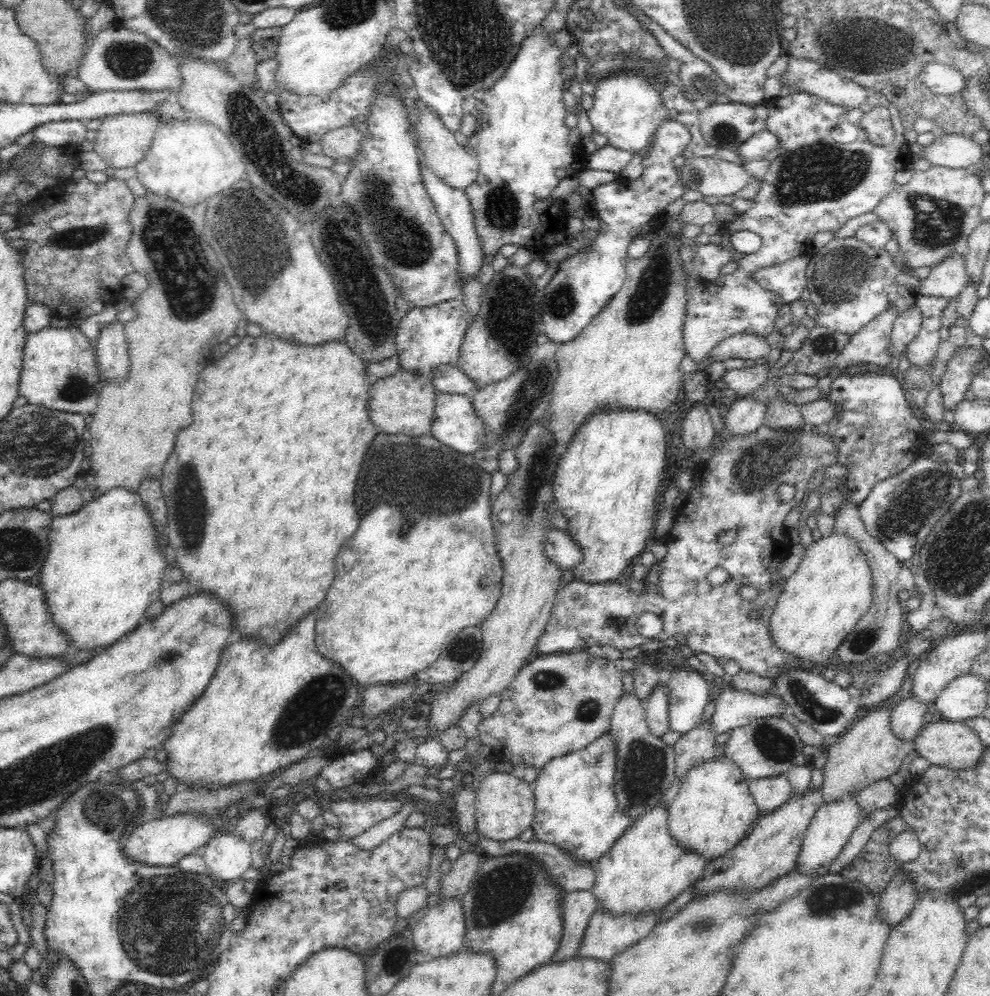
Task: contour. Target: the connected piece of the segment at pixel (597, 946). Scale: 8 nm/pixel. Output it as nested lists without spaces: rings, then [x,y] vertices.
[[[665,905],[662,908],[652,908],[648,912],[624,912],[618,916],[615,915],[615,912],[598,908],[587,924],[577,956],[611,961],[616,955],[626,951],[627,948],[652,932],[652,929],[660,922],[664,907]]]

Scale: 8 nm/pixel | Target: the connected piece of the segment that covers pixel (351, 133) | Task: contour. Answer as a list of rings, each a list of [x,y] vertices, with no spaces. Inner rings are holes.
[[[350,124],[327,132],[319,143],[326,156],[348,161],[361,151],[364,137],[365,134],[360,129]]]

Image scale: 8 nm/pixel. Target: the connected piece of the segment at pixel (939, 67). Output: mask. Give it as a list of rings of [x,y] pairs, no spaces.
[[[938,61],[925,64],[921,68],[919,78],[937,95],[956,94],[966,85],[966,79],[959,68]]]

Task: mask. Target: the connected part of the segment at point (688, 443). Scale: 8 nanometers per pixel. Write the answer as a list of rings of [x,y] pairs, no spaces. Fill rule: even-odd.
[[[709,401],[694,403],[680,422],[679,436],[687,450],[702,450],[714,438],[714,424],[708,413]]]

